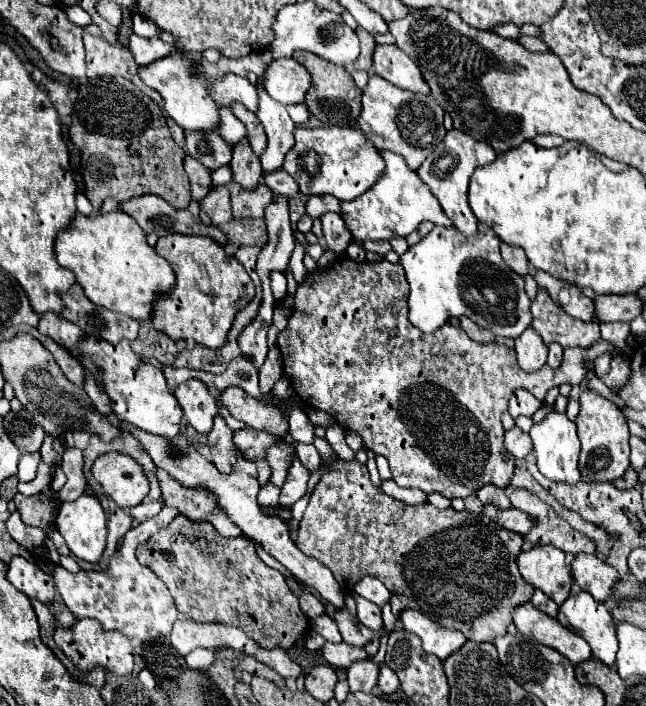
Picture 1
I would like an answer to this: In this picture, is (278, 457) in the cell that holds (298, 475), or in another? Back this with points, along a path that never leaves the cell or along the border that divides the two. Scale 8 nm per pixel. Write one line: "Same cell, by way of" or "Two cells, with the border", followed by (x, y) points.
Two cells, with the border (280, 489), (283, 486), (285, 479), (287, 478), (287, 469), (289, 468), (291, 457), (294, 454)

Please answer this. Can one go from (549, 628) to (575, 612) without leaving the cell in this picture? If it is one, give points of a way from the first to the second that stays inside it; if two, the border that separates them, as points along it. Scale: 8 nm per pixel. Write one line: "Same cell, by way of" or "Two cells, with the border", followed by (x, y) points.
Two cells, with the border (557, 618), (563, 627), (574, 631), (589, 644), (592, 658)

